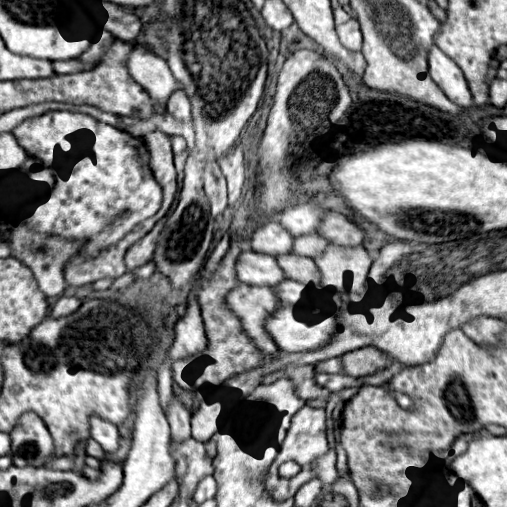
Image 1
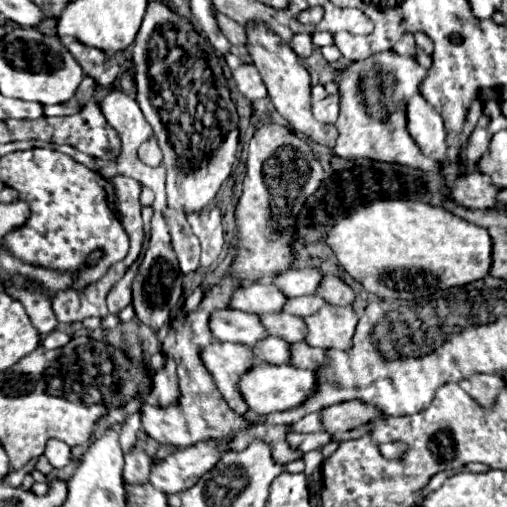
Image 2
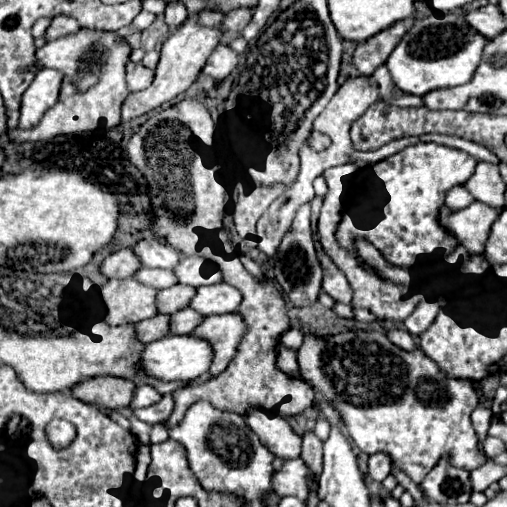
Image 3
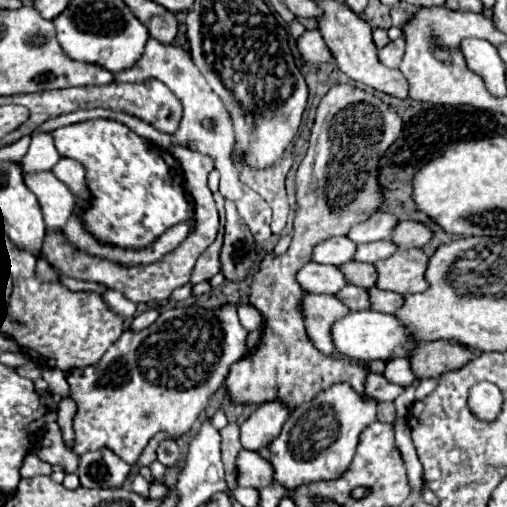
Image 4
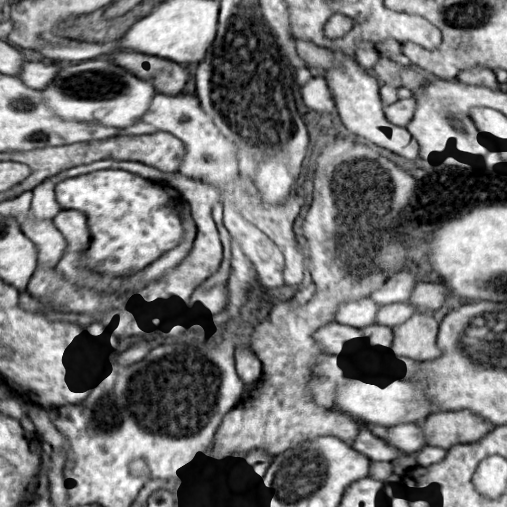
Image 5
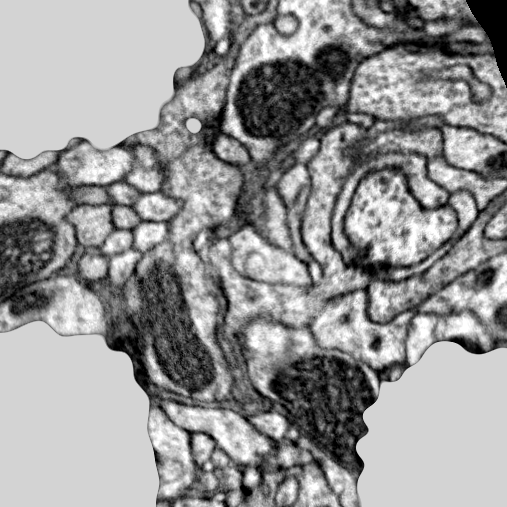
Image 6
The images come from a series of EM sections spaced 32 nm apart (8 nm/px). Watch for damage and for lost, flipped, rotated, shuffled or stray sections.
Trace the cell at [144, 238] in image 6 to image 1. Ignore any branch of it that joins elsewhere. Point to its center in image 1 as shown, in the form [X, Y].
[273, 237]

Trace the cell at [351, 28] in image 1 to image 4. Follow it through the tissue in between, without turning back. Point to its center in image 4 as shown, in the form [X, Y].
[392, 55]

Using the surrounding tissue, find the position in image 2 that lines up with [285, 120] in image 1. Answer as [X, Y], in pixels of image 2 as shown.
[262, 190]

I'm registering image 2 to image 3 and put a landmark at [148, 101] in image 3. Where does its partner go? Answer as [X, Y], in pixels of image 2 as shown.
[312, 131]

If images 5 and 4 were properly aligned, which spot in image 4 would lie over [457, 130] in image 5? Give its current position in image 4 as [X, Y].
[444, 64]

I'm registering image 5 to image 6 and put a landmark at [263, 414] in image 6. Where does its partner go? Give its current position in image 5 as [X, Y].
[320, 110]

